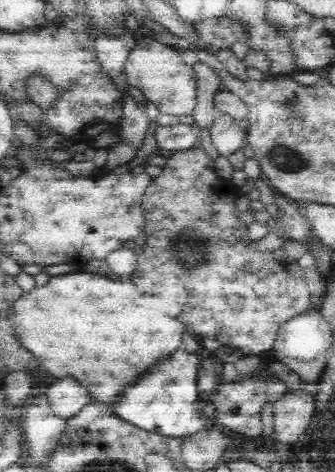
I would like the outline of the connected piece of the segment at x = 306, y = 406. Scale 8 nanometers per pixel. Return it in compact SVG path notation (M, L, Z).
M305 390L291 391L275 401L273 439L279 443L299 443L316 413L316 397Z

